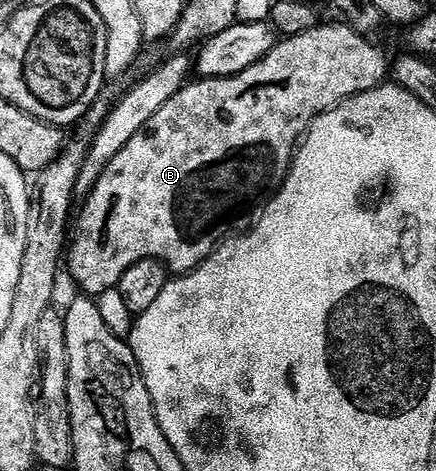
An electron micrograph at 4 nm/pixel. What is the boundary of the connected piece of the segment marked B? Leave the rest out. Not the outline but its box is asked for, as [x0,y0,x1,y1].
[68,23,392,295]

